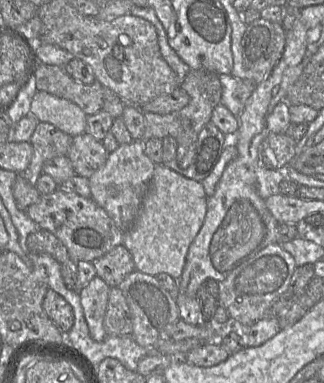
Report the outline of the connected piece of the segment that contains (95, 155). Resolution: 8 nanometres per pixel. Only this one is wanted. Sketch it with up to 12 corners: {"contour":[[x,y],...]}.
{"contour":[[74,136],[66,157],[76,174],[89,178],[107,160],[101,141]]}

